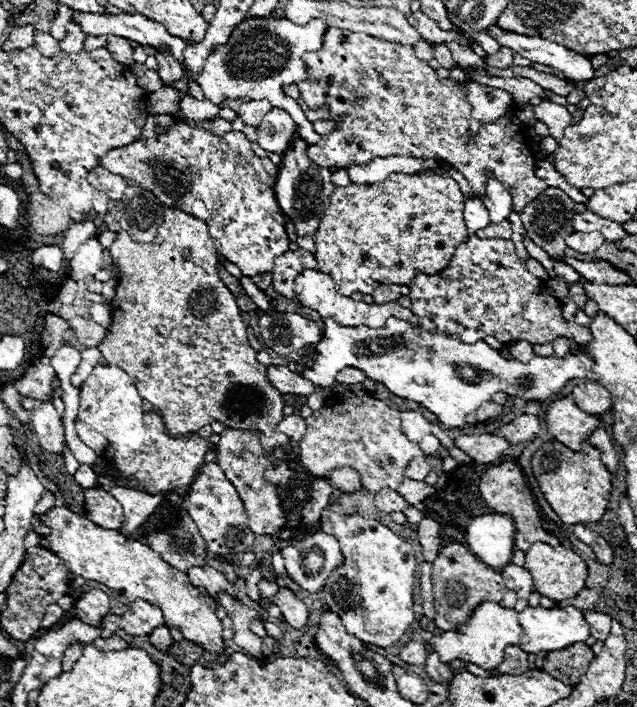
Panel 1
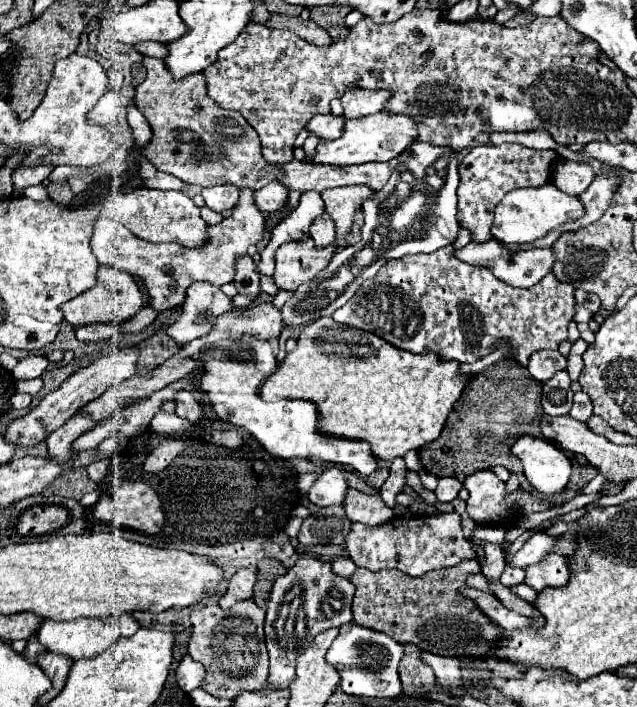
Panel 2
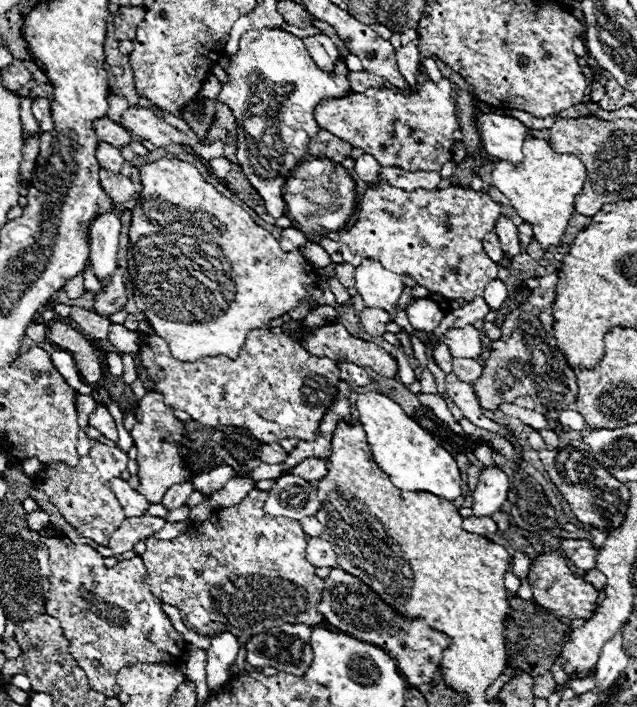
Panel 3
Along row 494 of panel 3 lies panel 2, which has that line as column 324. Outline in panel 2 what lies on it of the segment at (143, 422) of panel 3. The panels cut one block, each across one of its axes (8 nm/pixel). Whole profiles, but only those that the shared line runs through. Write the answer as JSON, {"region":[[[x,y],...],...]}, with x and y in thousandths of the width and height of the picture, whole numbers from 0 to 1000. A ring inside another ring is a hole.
{"region":[[[606,156],[590,158],[584,164],[546,170],[534,195],[518,201],[502,201],[496,209],[496,221],[490,229],[499,232],[571,232],[571,229],[609,229],[628,221],[641,204],[656,192],[653,170],[634,161],[612,161]]]}

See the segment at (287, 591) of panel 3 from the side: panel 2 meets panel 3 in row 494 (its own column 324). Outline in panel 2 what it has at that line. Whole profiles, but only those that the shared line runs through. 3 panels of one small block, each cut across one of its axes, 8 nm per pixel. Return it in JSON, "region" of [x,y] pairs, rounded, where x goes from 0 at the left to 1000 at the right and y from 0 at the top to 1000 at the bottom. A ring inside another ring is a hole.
{"region":[[[490,337],[443,345],[433,356],[433,382],[427,390],[433,405],[465,410],[471,402],[490,396],[509,376],[515,376],[527,351],[527,342],[512,351],[496,351]]]}

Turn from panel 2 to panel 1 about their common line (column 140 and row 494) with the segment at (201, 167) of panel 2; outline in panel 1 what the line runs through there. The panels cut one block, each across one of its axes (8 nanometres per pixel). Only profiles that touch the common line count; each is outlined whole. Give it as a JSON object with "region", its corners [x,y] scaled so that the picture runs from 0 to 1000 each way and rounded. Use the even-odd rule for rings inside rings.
{"region":[[[157,687],[132,690],[132,730],[170,750],[188,750],[195,738],[188,710]]]}

